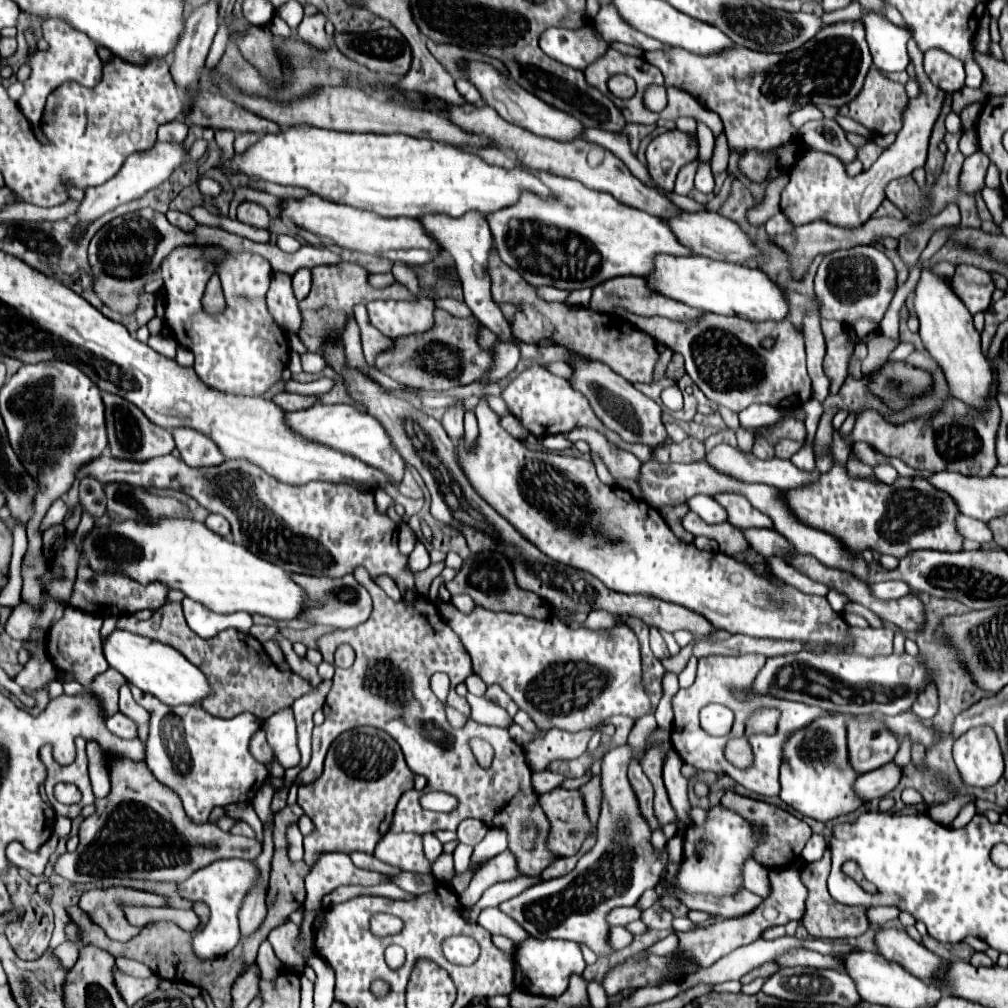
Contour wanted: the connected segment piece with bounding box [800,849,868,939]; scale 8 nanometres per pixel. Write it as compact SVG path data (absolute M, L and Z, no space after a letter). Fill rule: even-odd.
M826 849L824 857L816 863L808 863L804 865L804 869L800 871L802 875L802 881L804 885L808 887L808 899L806 899L806 913L804 913L804 927L808 929L808 933L812 937L818 937L818 939L844 939L844 937L858 937L862 935L866 929L868 929L868 921L866 921L866 907L846 907L846 905L840 905L836 903L828 889L826 889L826 879L828 879L828 873L830 873L830 851ZM852 915L854 915L854 927L852 927Z

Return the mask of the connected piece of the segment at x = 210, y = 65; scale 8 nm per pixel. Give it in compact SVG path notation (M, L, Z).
M224 21L219 25L213 43L211 45L209 54L205 61L205 66L208 69L213 69L216 67L216 65L222 58L222 55L224 54L228 40L229 40L228 24Z

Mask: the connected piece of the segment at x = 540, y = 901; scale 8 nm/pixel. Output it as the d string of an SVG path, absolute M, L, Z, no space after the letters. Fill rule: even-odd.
M628 743L608 751L604 755L604 761L602 761L604 801L602 801L602 811L600 811L600 819L598 819L598 841L596 841L594 849L578 861L576 869L564 877L536 883L530 889L516 895L516 899L510 899L510 901L504 901L502 905L498 905L502 913L510 915L532 937L536 937L536 939L568 939L568 941L584 943L598 957L608 957L608 955L616 953L610 947L610 925L606 921L606 915L610 913L610 909L616 909L622 905L636 905L640 895L646 889L654 889L656 883L660 881L660 871L664 869L664 863L666 863L666 851L656 853L650 845L650 827L640 815L636 795L634 795L634 791L628 783L628 777L626 777L628 765L632 759L637 759L637 755Z

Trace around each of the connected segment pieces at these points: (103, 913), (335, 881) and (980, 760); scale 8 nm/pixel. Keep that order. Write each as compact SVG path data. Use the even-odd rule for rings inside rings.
M114 887L114 889L94 889L94 891L86 891L80 897L80 909L84 913L88 913L92 917L92 921L96 921L96 925L104 925L104 929L110 929L110 935L114 935L114 939L126 941L138 935L138 927L132 927L122 909L118 907L118 903L132 903L132 905L150 905L150 907L162 907L164 899L152 893L142 893L142 891L134 891L134 889L122 889L122 887Z
M324 853L316 861L312 873L306 877L306 901L304 911L318 911L322 897L338 889L340 885L380 885L390 883L390 877L356 867L344 853Z
M974 727L954 741L954 763L968 787L992 787L1004 773L1004 759L996 733Z

